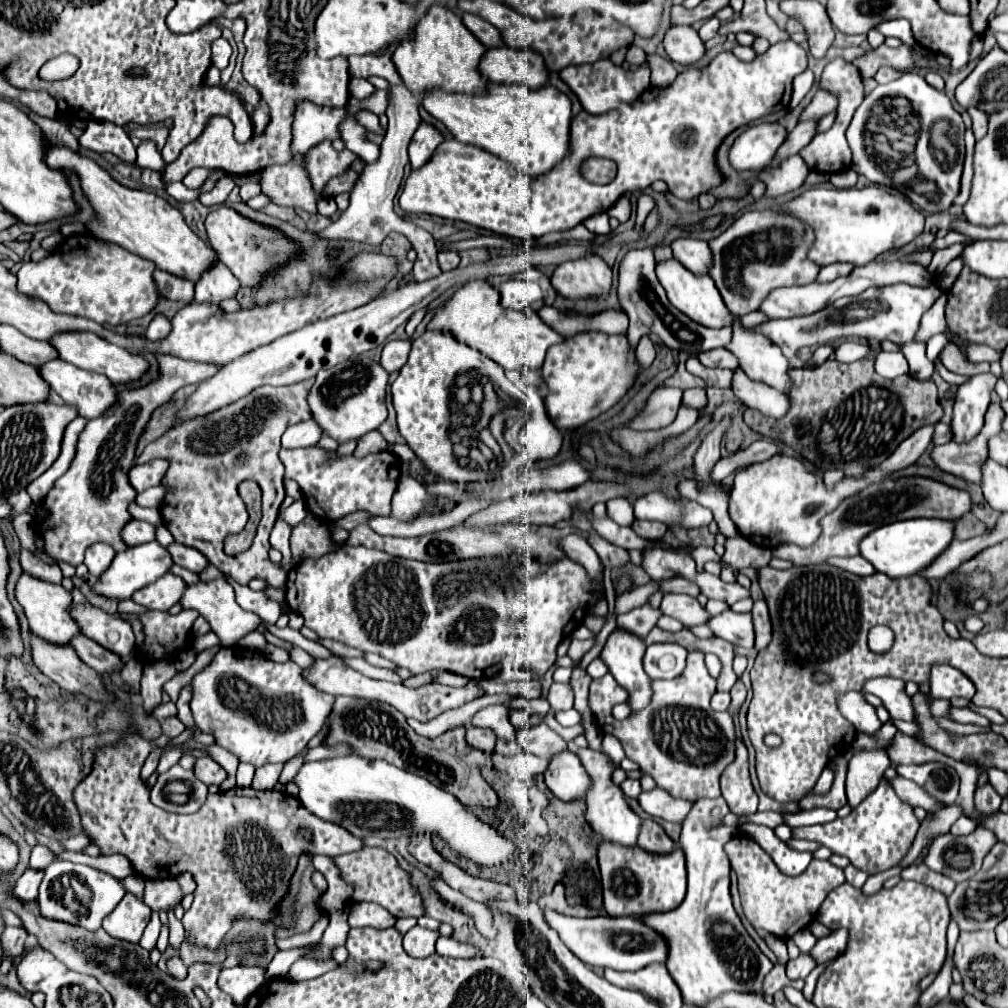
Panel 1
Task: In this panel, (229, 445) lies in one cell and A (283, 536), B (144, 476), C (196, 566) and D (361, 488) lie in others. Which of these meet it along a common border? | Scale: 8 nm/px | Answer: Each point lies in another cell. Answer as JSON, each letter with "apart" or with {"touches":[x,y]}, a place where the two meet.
{"A":{"touches":[270,532]},"B":{"touches":[156,459]},"C":{"touches":[195,549]},"D":{"touches":[281,462]}}

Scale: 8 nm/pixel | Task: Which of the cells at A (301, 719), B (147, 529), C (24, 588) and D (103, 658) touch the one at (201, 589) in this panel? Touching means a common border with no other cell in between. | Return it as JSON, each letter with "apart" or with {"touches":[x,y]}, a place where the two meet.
{"A":{"touches":[228,646]},"B":"apart","C":"apart","D":"apart"}

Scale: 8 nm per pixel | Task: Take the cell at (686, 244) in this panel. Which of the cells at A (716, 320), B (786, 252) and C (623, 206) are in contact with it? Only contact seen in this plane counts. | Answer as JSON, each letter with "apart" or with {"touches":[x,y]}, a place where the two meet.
{"A":{"touches":[686,267]},"B":{"touches":[711,255]},"C":"apart"}

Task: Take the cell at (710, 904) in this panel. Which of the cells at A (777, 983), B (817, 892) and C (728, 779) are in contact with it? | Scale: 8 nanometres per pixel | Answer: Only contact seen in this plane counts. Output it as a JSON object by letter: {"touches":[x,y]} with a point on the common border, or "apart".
{"A":{"touches":[765,976]},"B":{"touches":[725,850]},"C":{"touches":[725,801]}}

